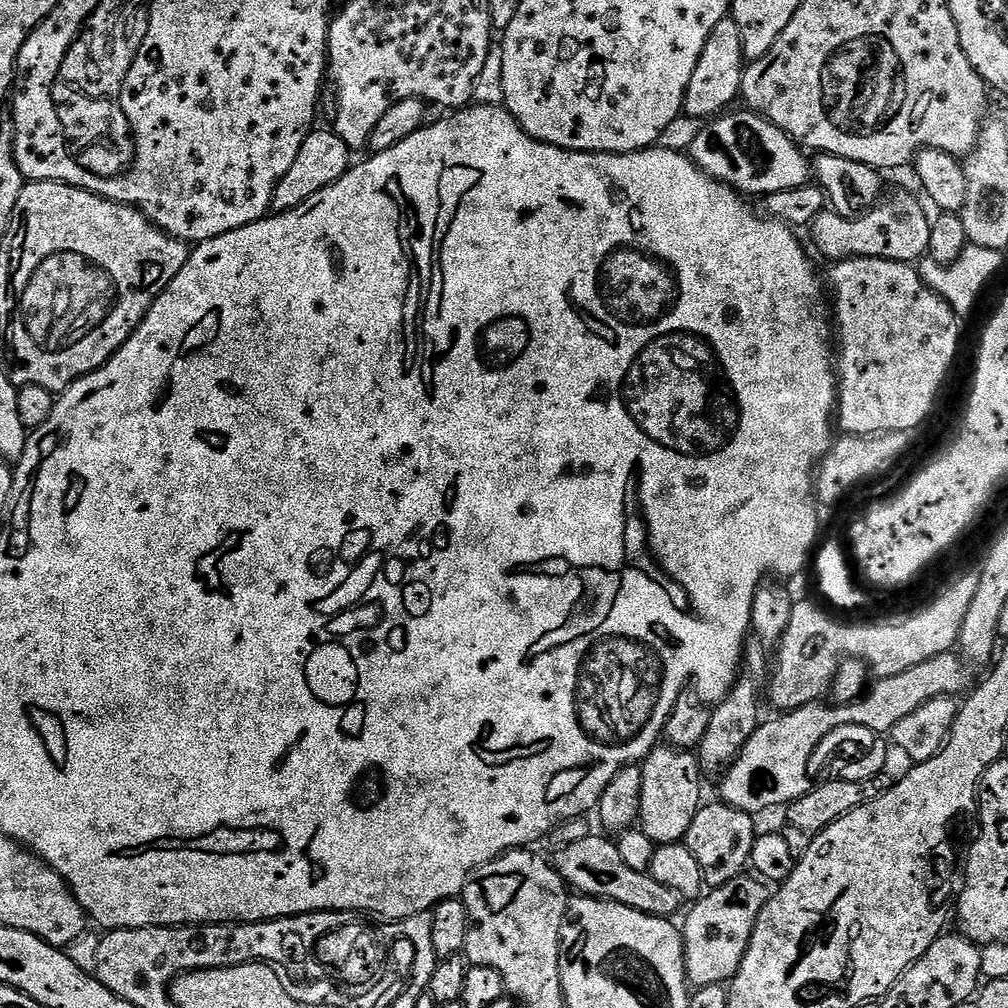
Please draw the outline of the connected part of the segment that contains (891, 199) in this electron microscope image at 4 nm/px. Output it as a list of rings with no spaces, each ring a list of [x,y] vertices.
[[[890,192],[855,220],[841,220],[831,210],[821,212],[810,225],[813,246],[828,262],[847,260],[854,256],[897,260],[903,264],[919,261],[928,251],[932,220],[910,193]]]

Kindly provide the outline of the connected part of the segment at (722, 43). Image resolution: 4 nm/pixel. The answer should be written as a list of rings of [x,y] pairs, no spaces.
[[[725,18],[718,22],[718,26],[714,26],[714,30],[710,30],[710,38],[706,38],[706,46],[702,46],[698,66],[694,66],[694,78],[690,78],[690,86],[684,95],[683,115],[715,118],[731,109],[735,105],[732,103],[741,95],[740,87],[745,67],[742,30],[738,30],[736,20]]]

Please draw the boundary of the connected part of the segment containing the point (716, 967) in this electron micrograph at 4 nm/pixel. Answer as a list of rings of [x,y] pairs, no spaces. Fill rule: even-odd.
[[[745,874],[726,882],[722,886],[711,889],[693,903],[697,904],[689,910],[688,917],[685,918],[684,924],[682,923],[686,974],[688,975],[689,985],[693,989],[697,990],[715,984],[724,986],[736,975],[738,966],[742,966],[742,958],[750,946],[750,938],[754,934],[758,914],[762,914],[769,895],[769,889],[755,875]]]

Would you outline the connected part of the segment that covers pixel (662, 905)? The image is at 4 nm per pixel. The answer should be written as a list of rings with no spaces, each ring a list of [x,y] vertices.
[[[587,834],[581,841],[561,847],[555,853],[556,873],[569,889],[585,896],[596,896],[600,900],[617,900],[622,906],[630,906],[647,916],[675,917],[682,903],[680,892],[670,890],[670,886],[662,886],[662,882],[654,882],[654,878],[647,872],[633,870],[622,859],[622,854],[618,854],[615,843],[607,835],[599,835]]]

